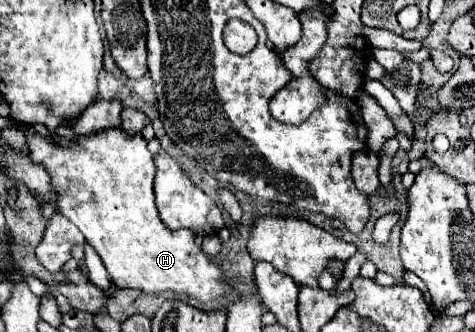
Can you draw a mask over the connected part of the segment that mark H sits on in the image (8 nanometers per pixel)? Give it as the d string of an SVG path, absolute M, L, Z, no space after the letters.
M19 124L16 128L27 138L29 158L35 164L45 166L49 172L51 188L57 192L57 210L69 218L83 232L85 240L97 250L115 286L141 288L149 294L175 290L187 294L189 298L197 298L199 302L209 302L229 292L229 284L221 280L221 268L215 266L195 244L195 234L187 230L171 232L159 220L153 194L153 154L147 150L147 142L141 132L127 134L123 128L107 128L87 136L75 136L69 146L61 146L53 136L41 136L28 125Z

